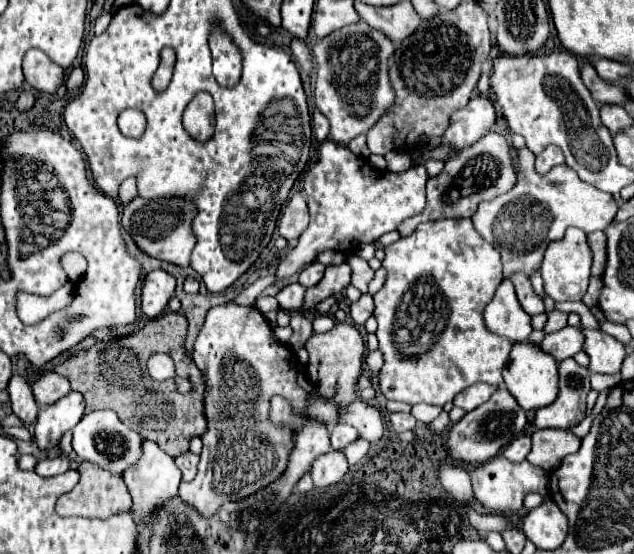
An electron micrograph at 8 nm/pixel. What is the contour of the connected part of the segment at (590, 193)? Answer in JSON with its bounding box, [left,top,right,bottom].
[472,149,618,279]

